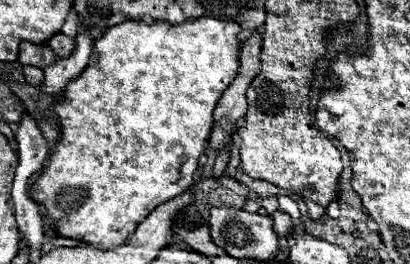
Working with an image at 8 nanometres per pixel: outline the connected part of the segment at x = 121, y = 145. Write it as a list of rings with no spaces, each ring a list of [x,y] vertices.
[[[201,17],[197,20],[185,20],[181,24],[171,22],[153,22],[147,24],[143,20],[125,20],[117,26],[111,26],[105,30],[101,38],[95,40],[93,58],[87,64],[87,68],[81,72],[79,78],[73,78],[67,88],[63,90],[63,98],[55,110],[59,120],[59,140],[47,160],[47,166],[43,168],[41,176],[31,186],[31,198],[45,206],[47,216],[53,220],[57,234],[63,234],[65,238],[73,238],[81,244],[91,244],[97,248],[117,248],[121,246],[135,230],[139,222],[143,222],[159,204],[163,204],[169,198],[179,196],[189,184],[193,184],[195,170],[199,156],[205,152],[205,142],[209,138],[209,130],[213,126],[213,108],[217,100],[221,98],[223,90],[231,84],[231,80],[237,74],[237,62],[239,62],[239,24],[225,22],[211,17]]]

